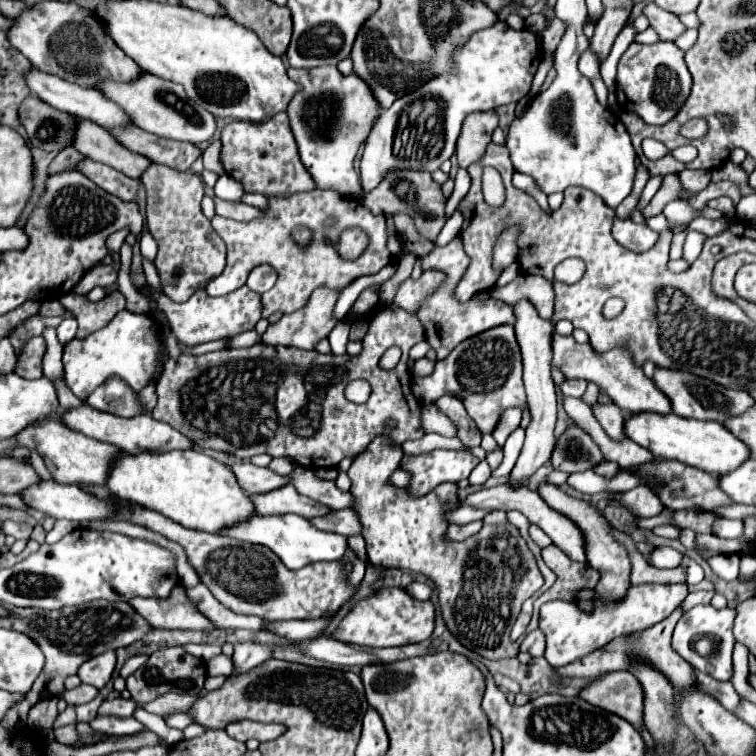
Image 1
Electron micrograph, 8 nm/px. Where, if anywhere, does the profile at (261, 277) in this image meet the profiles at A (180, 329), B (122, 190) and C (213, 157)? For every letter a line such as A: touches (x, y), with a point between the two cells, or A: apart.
A: touches (253, 290)
B: apart
C: apart

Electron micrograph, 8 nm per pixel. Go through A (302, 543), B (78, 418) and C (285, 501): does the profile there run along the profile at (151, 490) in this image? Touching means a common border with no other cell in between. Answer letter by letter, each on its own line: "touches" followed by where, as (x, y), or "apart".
A: touches (238, 525)
B: touches (157, 453)
C: touches (254, 504)

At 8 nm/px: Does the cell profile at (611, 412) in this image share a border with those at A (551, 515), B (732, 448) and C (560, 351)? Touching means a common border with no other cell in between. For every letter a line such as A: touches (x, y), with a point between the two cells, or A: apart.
A: apart
B: touches (624, 426)
C: touches (619, 407)

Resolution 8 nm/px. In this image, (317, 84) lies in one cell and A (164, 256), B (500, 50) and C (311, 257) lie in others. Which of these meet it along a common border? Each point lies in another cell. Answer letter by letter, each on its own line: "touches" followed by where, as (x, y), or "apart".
A: apart
B: touches (372, 125)
C: touches (337, 193)

